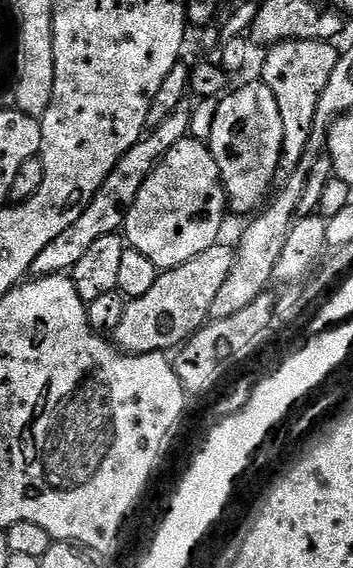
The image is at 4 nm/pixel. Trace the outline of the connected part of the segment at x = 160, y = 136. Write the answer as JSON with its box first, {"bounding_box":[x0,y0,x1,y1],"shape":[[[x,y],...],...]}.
{"bounding_box":[31,104,193,278],"shape":[[[188,104],[174,108],[174,112],[170,112],[170,116],[162,120],[162,124],[151,127],[128,149],[126,156],[122,156],[122,160],[114,164],[110,176],[106,176],[102,188],[98,188],[90,204],[82,212],[82,216],[78,216],[78,220],[74,220],[74,224],[70,224],[66,232],[54,236],[54,240],[50,240],[50,244],[46,244],[42,252],[38,252],[38,257],[34,259],[31,269],[35,277],[45,278],[51,274],[64,274],[72,271],[74,264],[82,260],[82,255],[97,240],[102,240],[102,236],[115,234],[123,227],[126,216],[134,204],[134,196],[138,196],[138,188],[142,188],[150,172],[166,156],[166,152],[170,152],[170,148],[174,148],[174,144],[178,144],[183,138],[189,137],[192,109],[193,107]]]}

